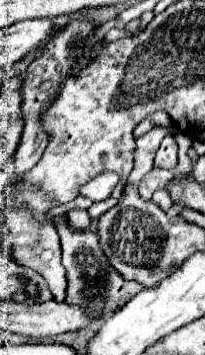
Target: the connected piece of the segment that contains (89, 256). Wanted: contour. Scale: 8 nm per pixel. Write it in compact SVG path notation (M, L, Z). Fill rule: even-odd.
M55 215L57 233L61 237L61 249L63 249L63 267L67 271L67 303L85 305L89 309L103 309L109 313L117 305L123 305L127 299L131 299L135 293L145 289L143 285L137 285L135 281L125 281L119 277L119 273L109 265L105 253L99 247L99 237L91 229L71 229L69 219L65 215Z

